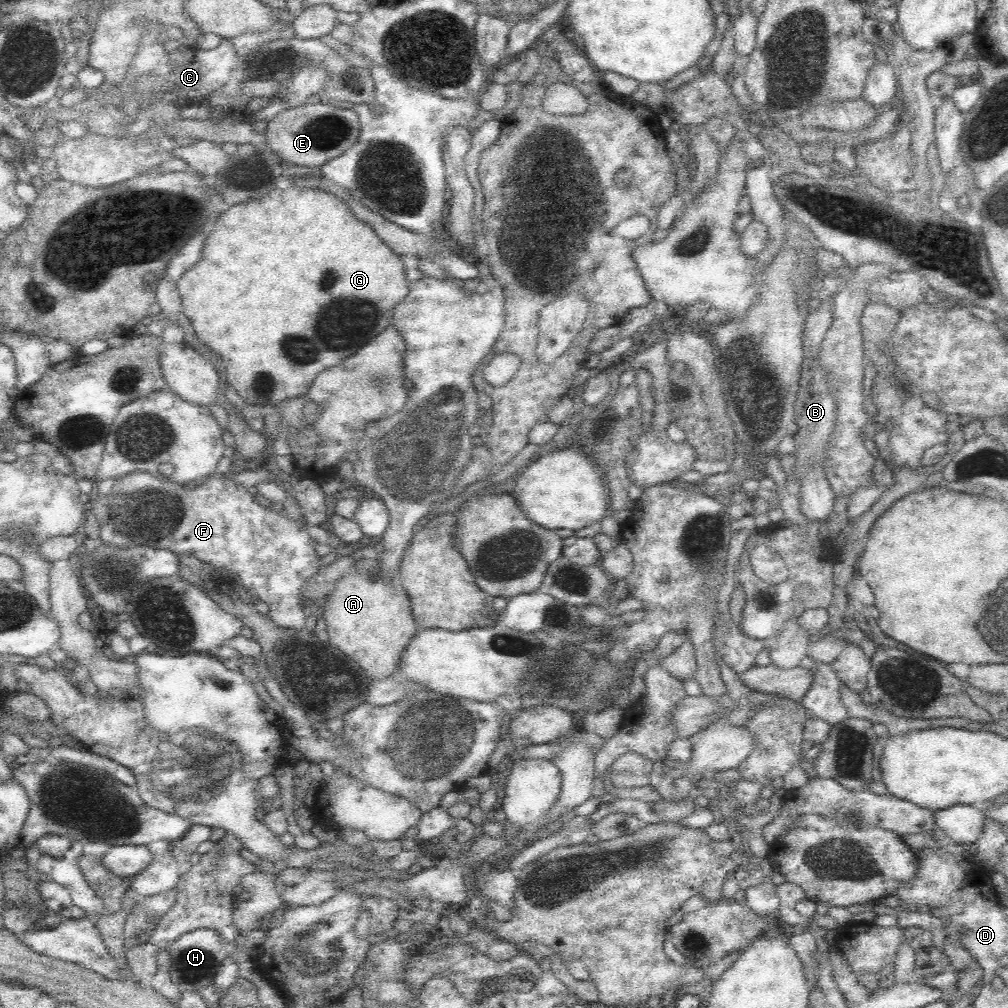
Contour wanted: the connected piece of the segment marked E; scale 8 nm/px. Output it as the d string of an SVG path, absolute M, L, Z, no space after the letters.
M320 100L316 104L286 108L278 112L268 122L265 131L267 146L274 151L284 165L318 166L318 169L331 158L344 154L359 139L361 132L358 116L353 110L336 108Z

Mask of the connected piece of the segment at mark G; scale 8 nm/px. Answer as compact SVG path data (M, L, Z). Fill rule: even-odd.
M294 183L286 190L274 188L262 196L256 196L224 209L204 244L200 260L194 266L188 267L188 270L176 281L181 296L181 312L187 316L193 326L192 340L203 350L214 351L220 355L227 372L227 387L234 388L247 404L259 404L262 407L265 404L276 406L286 400L304 396L315 376L322 370L340 364L342 360L352 356L352 352L356 352L383 332L388 324L393 322L394 307L409 291L403 257L392 251L368 223L360 221L354 215L354 211L350 209L347 200L342 198L341 194L331 193L323 188L318 190L306 183Z

